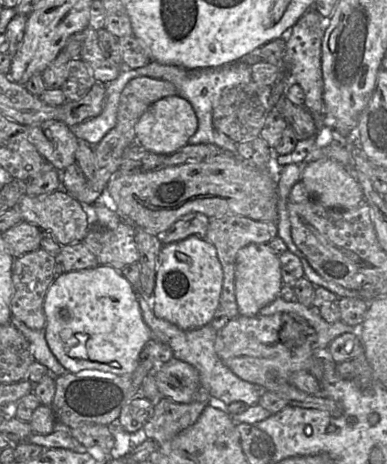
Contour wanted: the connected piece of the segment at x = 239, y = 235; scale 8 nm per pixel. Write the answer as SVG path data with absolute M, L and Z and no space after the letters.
M240 215L210 218L206 240L215 246L222 265L224 276L220 307L230 320L240 316L235 295L235 267L239 250L251 243L268 244L277 236L277 232L278 229L275 222L256 221Z

